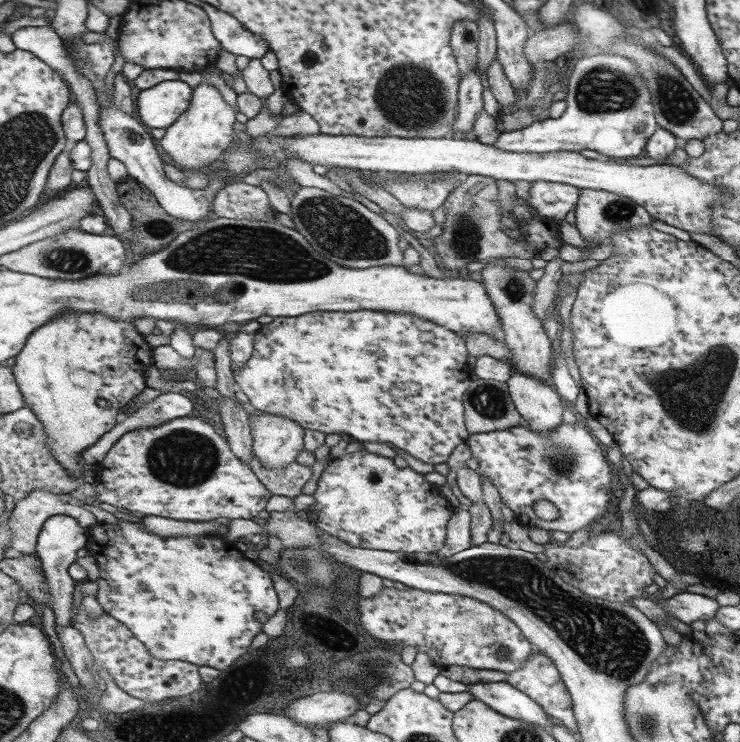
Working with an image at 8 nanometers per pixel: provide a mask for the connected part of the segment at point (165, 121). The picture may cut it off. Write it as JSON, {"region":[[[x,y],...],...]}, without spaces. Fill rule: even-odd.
{"region":[[[168,80],[168,82],[158,84],[155,88],[141,91],[138,99],[139,113],[149,127],[169,129],[191,108],[194,98],[195,88],[188,82]]]}

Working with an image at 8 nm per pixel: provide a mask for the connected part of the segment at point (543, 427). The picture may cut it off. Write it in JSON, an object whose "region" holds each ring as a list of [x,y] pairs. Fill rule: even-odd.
{"region":[[[514,372],[507,385],[517,411],[532,430],[549,431],[563,422],[564,400],[550,383]]]}

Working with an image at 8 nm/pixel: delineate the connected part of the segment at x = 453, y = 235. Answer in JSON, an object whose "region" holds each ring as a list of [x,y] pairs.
{"region":[[[469,175],[464,183],[456,186],[447,196],[443,209],[446,221],[443,223],[443,232],[434,238],[437,245],[439,264],[454,269],[466,267],[470,262],[480,260],[494,260],[500,257],[534,258],[524,242],[515,241],[504,233],[502,209],[498,201],[498,186],[496,179],[480,175]]]}

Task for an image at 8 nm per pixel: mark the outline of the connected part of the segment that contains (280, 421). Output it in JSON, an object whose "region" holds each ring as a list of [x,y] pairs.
{"region":[[[252,409],[255,454],[266,468],[286,468],[305,449],[307,429],[282,414]]]}

